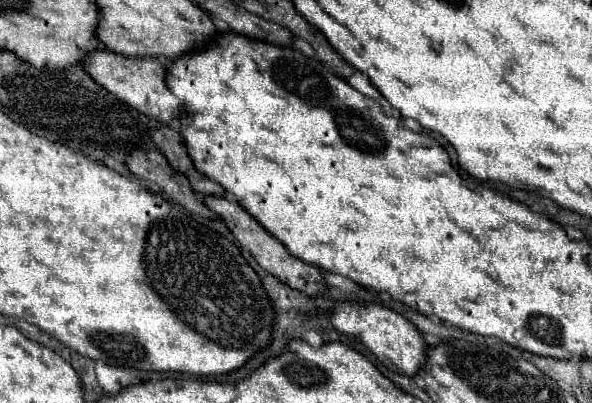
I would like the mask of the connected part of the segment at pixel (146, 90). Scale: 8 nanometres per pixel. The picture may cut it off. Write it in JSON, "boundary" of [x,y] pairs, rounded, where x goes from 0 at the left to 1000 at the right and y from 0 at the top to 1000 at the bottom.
{"boundary":[[[166,117],[152,127],[152,136],[139,141],[135,166],[182,231],[189,231],[196,246],[216,256],[223,270],[240,275],[250,290],[260,290],[274,305],[294,295],[304,285],[304,256],[294,246],[294,236],[284,226],[277,206],[277,161],[267,146],[226,146],[226,141],[209,141],[199,132],[189,132],[176,117]]]}

